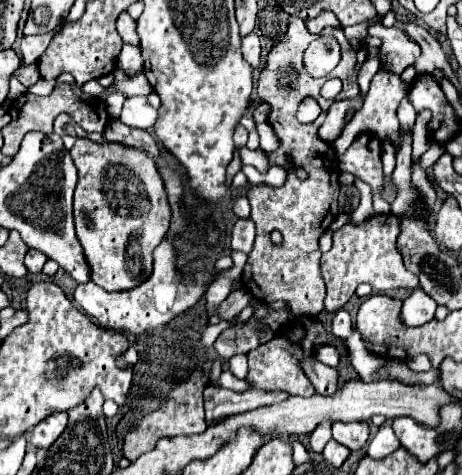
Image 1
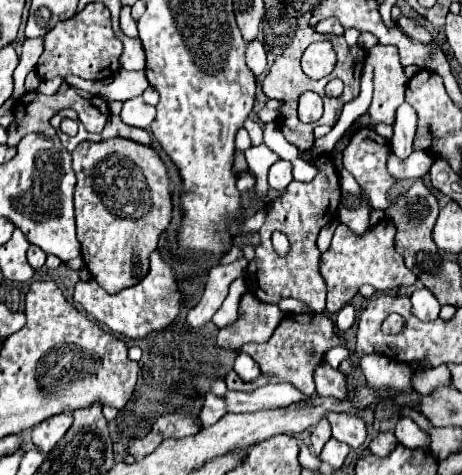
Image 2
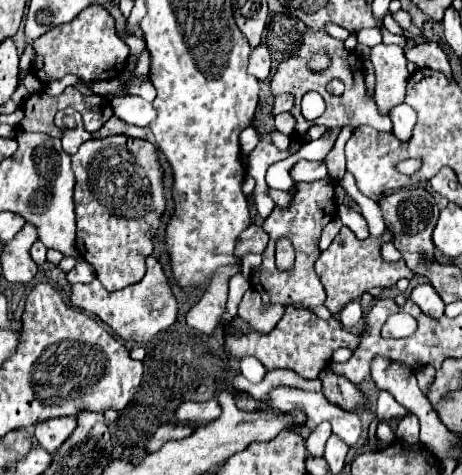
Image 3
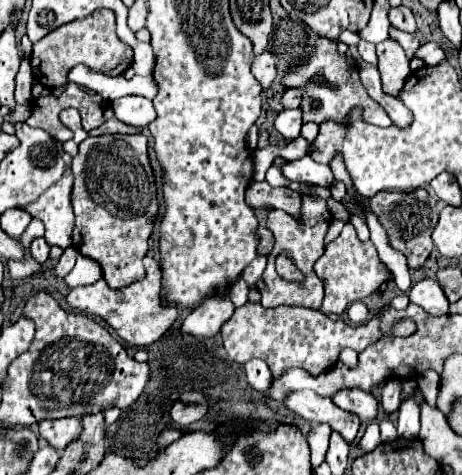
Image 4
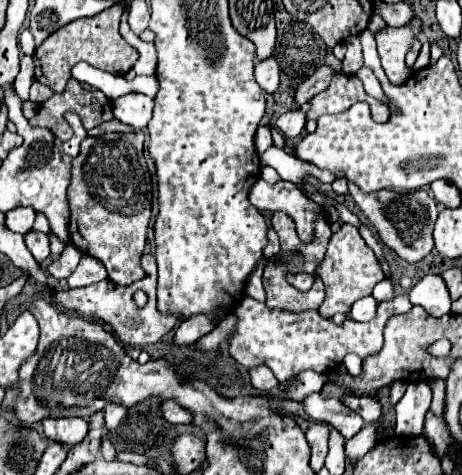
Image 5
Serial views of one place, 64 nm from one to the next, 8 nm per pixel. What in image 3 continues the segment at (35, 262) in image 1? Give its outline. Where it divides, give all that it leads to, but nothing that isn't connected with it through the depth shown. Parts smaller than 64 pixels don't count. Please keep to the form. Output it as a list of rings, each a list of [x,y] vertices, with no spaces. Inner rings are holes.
[[[36,240],[36,242],[32,244],[30,254],[32,254],[32,260],[34,260],[38,266],[42,266],[42,264],[46,262],[46,246],[44,246],[40,240]]]

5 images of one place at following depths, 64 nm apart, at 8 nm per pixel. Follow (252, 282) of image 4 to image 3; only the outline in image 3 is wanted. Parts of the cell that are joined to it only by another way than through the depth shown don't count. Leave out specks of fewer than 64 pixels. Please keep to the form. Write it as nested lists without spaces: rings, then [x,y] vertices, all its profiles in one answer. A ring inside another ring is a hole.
[[[247,254],[242,258],[241,273],[249,277],[253,271],[258,269],[262,263],[262,256],[257,254]],[[244,261],[244,262],[243,262]]]

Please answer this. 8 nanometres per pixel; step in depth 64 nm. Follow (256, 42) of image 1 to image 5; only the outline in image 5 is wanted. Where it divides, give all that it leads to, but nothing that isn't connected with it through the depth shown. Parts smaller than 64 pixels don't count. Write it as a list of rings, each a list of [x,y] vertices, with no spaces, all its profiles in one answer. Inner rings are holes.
[[[274,58],[256,62],[254,66],[254,76],[256,82],[268,92],[268,94],[276,94],[278,86],[280,86],[280,66]]]

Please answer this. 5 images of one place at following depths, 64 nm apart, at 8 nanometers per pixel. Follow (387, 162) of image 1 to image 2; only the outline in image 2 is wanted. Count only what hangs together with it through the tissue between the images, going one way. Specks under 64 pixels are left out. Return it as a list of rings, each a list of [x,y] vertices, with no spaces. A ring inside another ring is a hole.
[[[412,152],[406,160],[398,160],[398,156],[392,154],[392,160],[388,160],[388,172],[396,178],[422,178],[432,166],[432,160],[428,160],[426,152]]]

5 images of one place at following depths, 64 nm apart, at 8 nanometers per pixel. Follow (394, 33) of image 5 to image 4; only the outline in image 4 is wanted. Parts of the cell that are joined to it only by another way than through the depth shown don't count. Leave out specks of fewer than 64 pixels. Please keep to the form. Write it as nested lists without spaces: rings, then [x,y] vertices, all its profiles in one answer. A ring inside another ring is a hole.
[[[386,38],[376,46],[376,54],[384,92],[398,96],[406,78],[410,76],[410,62],[404,54],[404,48],[394,38]]]

